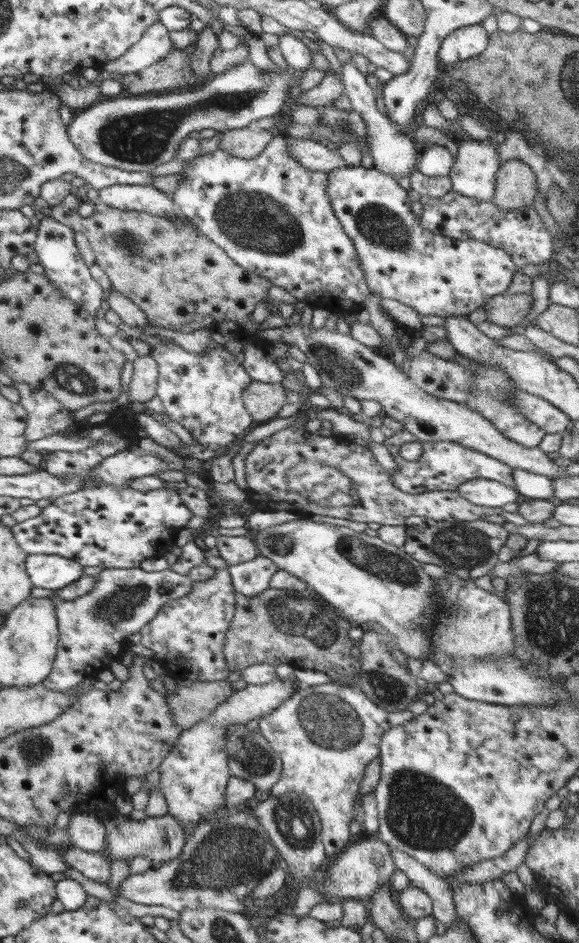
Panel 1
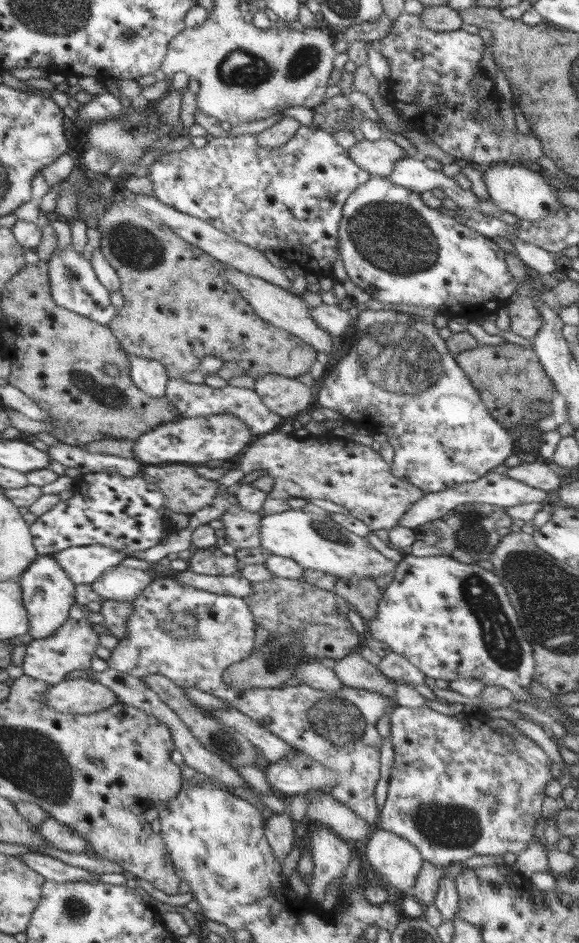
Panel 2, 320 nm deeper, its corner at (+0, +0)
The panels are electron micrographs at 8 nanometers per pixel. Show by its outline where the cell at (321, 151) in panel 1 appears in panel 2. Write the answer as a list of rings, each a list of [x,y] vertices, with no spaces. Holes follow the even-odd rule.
[[[362,139],[349,148],[350,160],[371,176],[387,177],[394,171],[394,165],[407,156],[406,152],[390,139],[376,141]]]

